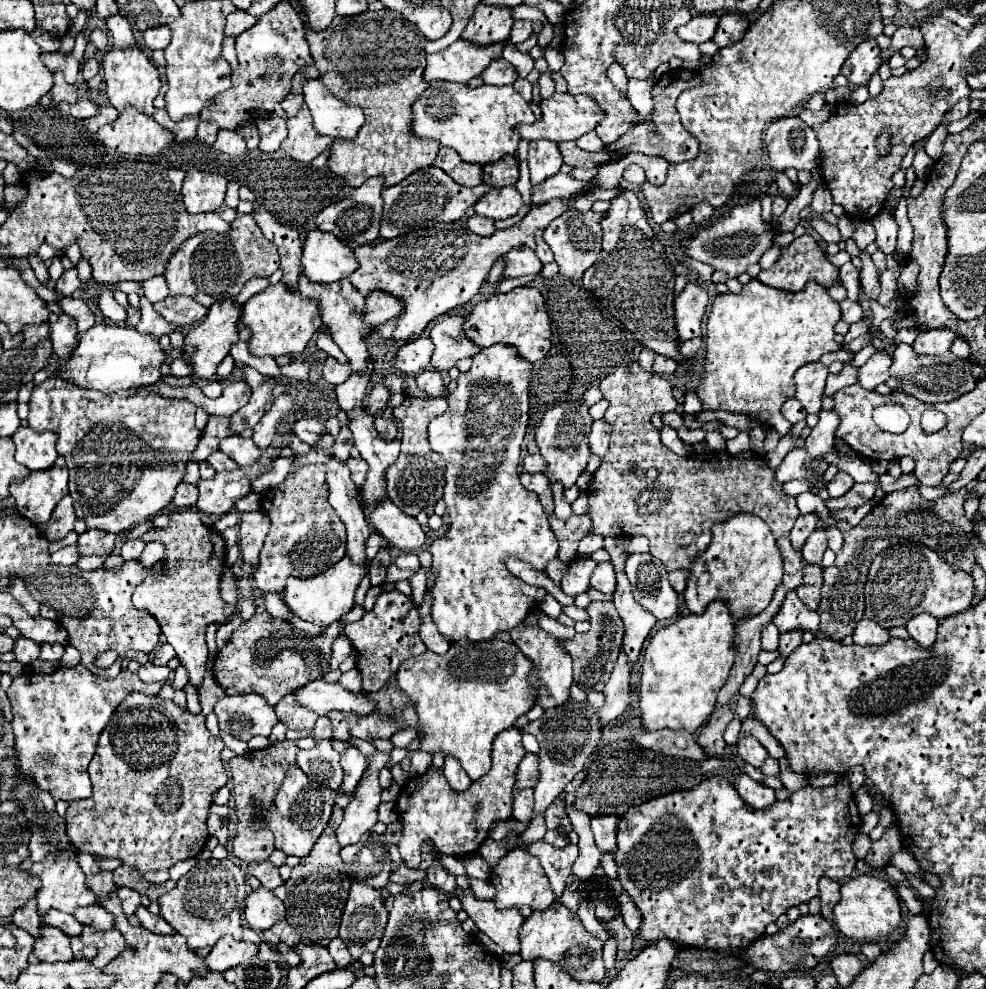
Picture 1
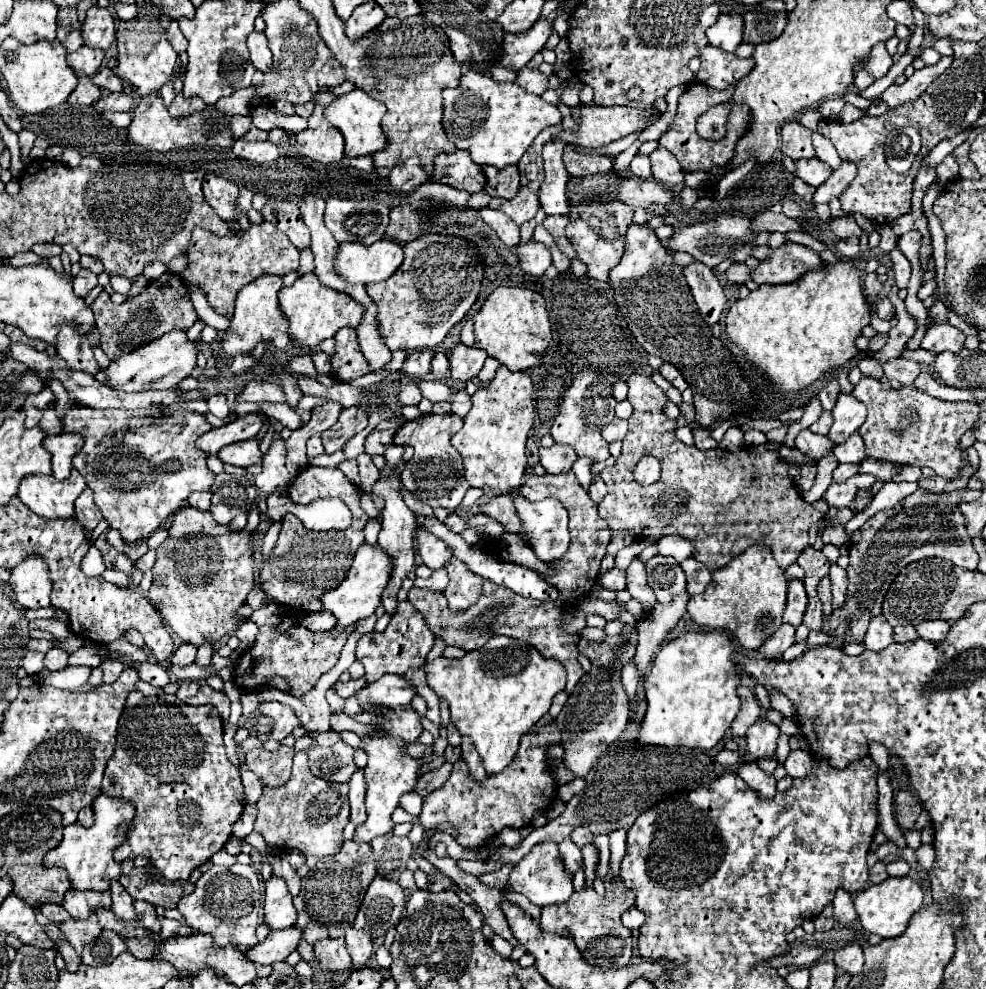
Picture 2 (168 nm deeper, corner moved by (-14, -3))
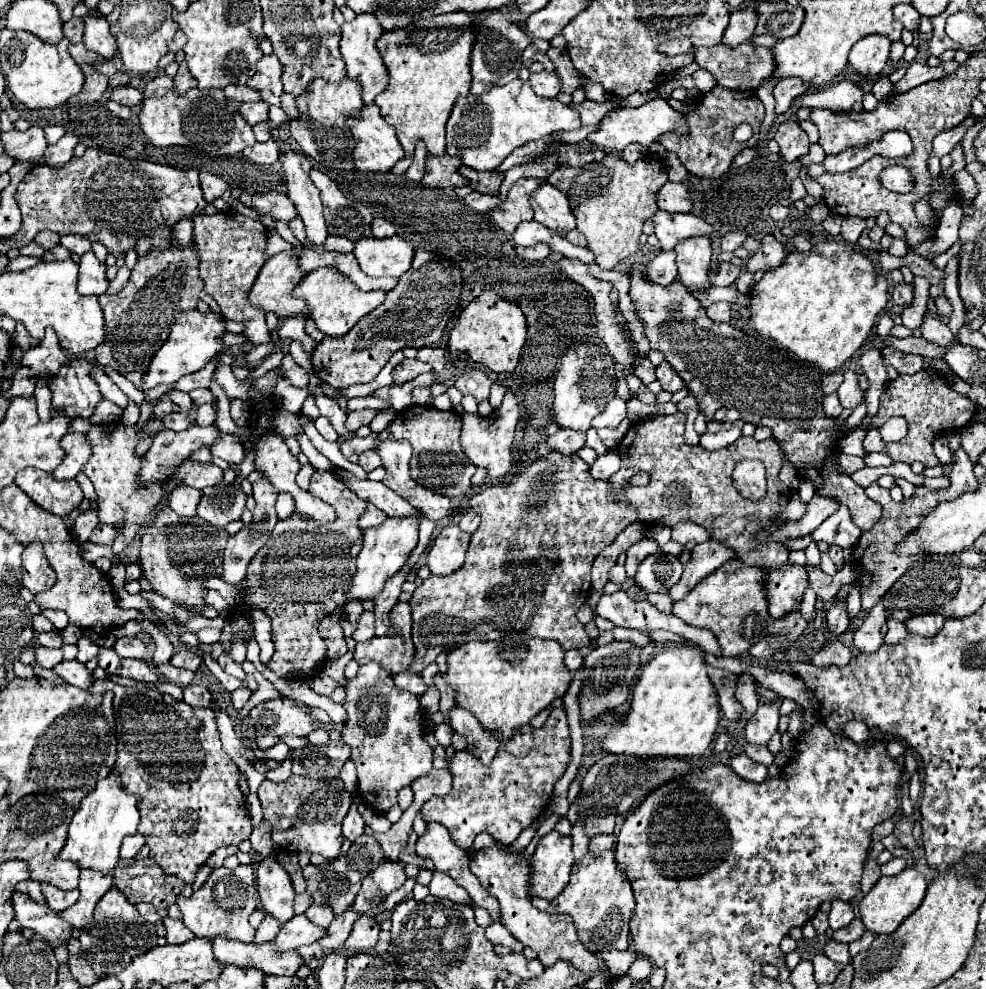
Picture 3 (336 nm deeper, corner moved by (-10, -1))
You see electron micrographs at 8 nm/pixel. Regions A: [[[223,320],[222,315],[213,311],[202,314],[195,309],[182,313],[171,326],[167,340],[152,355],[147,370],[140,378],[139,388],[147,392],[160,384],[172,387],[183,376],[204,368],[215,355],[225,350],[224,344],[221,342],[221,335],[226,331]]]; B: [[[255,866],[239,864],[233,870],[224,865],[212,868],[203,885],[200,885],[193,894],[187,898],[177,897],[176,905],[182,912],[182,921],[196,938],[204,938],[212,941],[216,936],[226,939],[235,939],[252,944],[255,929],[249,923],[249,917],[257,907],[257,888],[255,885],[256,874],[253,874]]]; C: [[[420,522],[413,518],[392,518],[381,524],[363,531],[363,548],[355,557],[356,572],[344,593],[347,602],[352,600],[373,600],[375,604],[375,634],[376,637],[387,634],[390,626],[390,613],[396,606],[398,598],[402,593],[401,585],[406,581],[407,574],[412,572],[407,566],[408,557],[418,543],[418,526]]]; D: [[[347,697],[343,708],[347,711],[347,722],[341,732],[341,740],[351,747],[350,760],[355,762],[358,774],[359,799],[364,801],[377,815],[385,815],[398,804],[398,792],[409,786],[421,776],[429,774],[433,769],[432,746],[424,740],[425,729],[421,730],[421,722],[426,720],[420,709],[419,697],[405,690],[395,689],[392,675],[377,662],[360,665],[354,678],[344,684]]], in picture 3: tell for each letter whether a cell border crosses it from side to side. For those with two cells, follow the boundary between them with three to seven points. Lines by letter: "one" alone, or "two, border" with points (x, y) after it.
A: one
B: one
C: two, border (406, 563), (385, 583), (379, 593), (372, 599)
D: one

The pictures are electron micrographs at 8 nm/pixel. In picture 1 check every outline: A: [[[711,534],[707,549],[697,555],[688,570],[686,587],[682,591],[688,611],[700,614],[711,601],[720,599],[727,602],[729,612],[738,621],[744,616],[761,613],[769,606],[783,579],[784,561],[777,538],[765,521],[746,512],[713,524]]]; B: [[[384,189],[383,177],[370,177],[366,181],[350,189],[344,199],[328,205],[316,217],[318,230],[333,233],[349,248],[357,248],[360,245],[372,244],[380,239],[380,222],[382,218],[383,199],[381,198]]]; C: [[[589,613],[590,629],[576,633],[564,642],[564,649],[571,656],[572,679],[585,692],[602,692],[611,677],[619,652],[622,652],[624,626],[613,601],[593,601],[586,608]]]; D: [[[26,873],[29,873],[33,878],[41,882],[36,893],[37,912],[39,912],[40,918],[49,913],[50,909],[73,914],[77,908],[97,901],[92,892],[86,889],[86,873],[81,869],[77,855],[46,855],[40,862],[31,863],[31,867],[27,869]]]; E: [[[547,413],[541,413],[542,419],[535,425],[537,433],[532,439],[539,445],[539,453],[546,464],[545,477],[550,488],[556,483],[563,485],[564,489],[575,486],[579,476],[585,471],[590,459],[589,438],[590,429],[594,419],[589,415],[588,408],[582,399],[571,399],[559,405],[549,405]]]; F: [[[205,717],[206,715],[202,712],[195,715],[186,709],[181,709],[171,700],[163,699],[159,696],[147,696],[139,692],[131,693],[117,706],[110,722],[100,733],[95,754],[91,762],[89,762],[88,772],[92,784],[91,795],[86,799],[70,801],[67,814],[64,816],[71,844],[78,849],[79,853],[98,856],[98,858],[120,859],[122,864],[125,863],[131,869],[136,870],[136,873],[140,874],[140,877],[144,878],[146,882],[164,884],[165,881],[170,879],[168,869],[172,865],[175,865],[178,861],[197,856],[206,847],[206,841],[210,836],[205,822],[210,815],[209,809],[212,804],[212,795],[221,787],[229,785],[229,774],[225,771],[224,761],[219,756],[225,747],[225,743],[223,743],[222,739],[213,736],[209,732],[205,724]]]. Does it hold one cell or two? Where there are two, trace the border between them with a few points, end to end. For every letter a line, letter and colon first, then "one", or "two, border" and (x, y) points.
A: one
B: one
C: one
D: one
E: one
F: one

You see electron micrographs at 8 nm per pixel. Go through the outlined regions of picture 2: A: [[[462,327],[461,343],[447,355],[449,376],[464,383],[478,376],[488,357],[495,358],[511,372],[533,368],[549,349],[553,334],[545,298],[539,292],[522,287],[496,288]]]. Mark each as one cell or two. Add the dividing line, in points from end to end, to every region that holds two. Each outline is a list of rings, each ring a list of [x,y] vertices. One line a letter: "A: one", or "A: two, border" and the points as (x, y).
A: two, border (461, 343), (482, 349), (488, 356)

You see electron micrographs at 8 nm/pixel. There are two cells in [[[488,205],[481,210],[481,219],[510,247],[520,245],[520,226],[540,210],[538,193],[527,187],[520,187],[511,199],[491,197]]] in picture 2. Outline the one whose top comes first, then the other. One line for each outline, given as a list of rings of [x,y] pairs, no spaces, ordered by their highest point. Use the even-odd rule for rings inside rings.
[[[520,187],[511,199],[491,197],[488,208],[502,212],[516,225],[522,226],[540,210],[538,193],[527,187]]]
[[[488,207],[481,210],[480,216],[481,219],[497,233],[499,239],[502,240],[506,246],[515,247],[520,245],[520,227],[513,223],[508,216]]]

